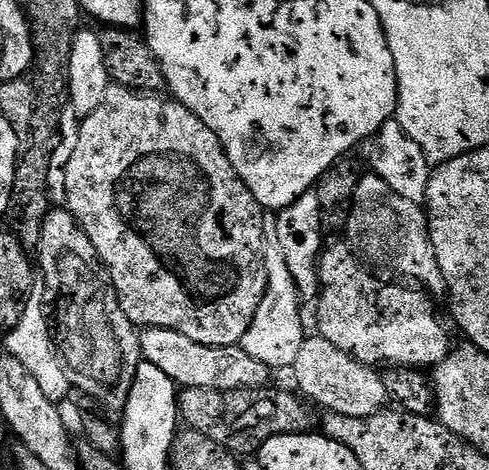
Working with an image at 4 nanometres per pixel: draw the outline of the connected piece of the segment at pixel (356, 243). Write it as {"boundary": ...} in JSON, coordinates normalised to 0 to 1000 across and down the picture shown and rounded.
{"boundary":[[[769,368],[751,370],[736,377],[718,419],[710,470],[710,517],[716,530],[748,564],[765,562],[755,566],[765,572],[781,570],[787,579],[806,579],[812,587],[830,587],[836,594],[830,598],[851,600],[855,606],[871,604],[861,609],[875,615],[888,632],[908,632],[910,594],[898,574],[890,532],[881,523],[877,464],[863,436],[810,415]]]}

